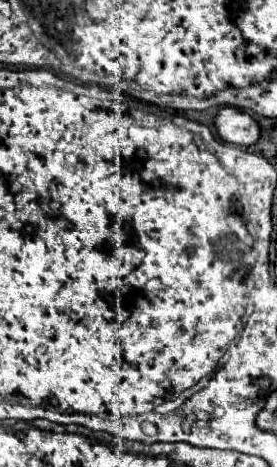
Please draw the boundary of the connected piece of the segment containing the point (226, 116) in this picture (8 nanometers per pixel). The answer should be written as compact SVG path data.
M225 106L215 116L215 128L223 142L237 146L251 146L259 140L257 122L243 110Z

